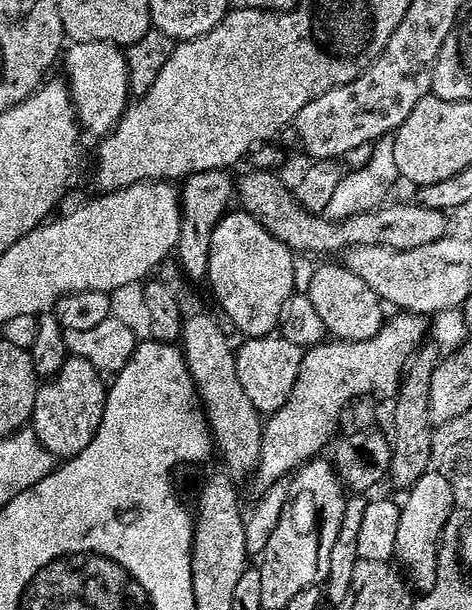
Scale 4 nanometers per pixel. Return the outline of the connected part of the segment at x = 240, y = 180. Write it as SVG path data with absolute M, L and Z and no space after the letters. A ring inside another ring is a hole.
M250 170L236 177L235 200L240 207L254 216L279 242L283 242L294 253L300 252L337 252L356 244L373 244L373 211L361 212L358 216L349 216L345 220L326 220L316 212L305 212L293 196L293 189L284 184L269 170Z

